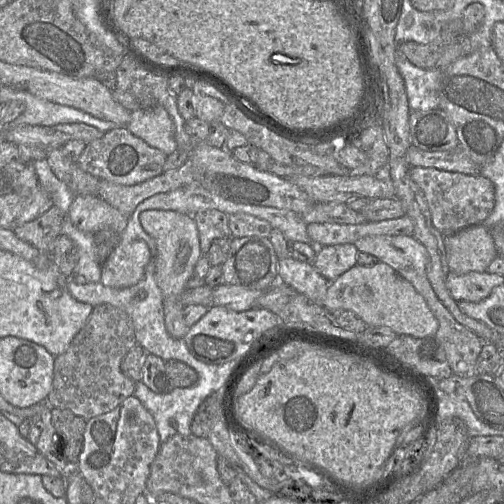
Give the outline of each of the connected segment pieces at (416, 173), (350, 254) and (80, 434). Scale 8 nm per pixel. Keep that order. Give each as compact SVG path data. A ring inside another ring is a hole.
M411 167L409 175L424 194L433 226L443 235L482 224L495 206L493 183L481 175L467 175L424 167Z
M354 244L318 247L313 266L331 282L357 264L357 253Z
M54 407L50 408L47 414L47 422L54 427L63 440L64 457L67 461L78 463L87 421L69 409Z

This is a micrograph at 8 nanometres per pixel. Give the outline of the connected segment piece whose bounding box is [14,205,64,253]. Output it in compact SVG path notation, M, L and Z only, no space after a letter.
M52 205L45 213L14 229L16 236L41 252L50 253L51 244L61 235L61 210Z

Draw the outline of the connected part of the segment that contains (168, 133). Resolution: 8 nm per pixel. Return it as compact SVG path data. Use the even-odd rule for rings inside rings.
M162 106L131 111L130 121L126 128L167 156L177 149L174 123Z

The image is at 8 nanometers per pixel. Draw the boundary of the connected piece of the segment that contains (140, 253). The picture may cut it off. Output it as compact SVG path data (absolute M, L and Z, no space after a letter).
M120 239L101 266L100 282L113 288L134 286L143 278L151 260L150 249L144 240Z

